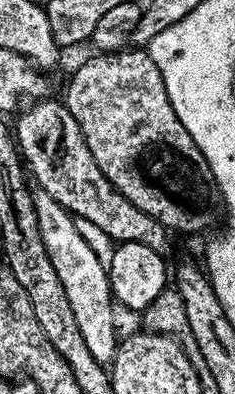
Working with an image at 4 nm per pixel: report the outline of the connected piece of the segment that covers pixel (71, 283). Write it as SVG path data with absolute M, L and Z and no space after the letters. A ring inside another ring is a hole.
M36 188L33 203L37 211L37 227L41 227L41 243L45 243L45 251L49 251L49 263L53 263L57 279L61 279L61 287L65 287L69 307L73 307L73 316L77 319L77 327L81 327L81 335L89 346L89 355L98 361L110 363L115 359L117 336L115 337L116 306L113 304L108 266L104 258L102 261L95 254L94 247L83 238L82 231L75 226L76 218L57 203L53 196Z

